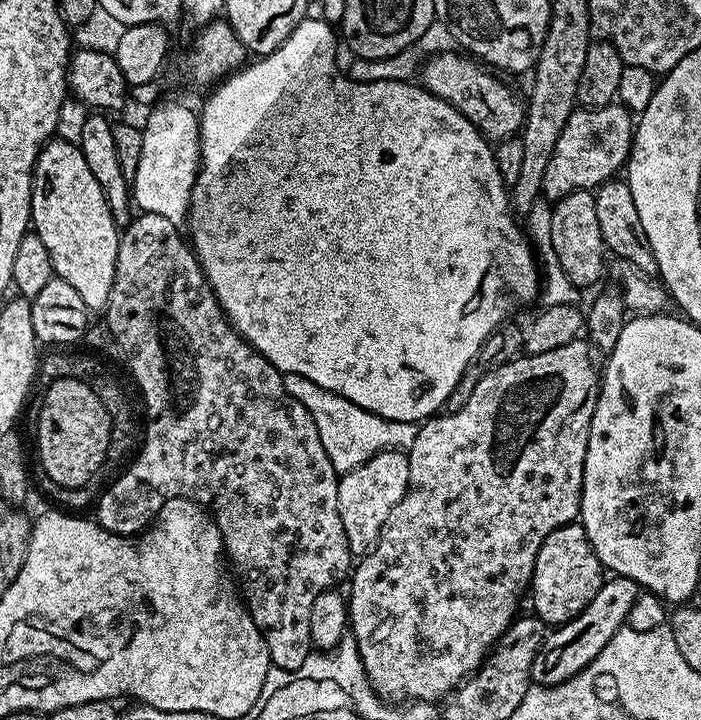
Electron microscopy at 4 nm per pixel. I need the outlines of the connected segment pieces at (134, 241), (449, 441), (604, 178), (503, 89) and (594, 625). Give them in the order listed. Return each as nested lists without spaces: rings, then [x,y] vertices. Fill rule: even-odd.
[[[140,212],[120,234],[114,286],[110,290],[106,309],[108,332],[116,339],[117,346],[124,351],[124,356],[128,359],[128,368],[132,371],[141,394],[144,395],[144,408],[149,416],[148,433],[145,436],[143,433],[142,443],[138,448],[140,457],[109,486],[108,493],[101,498],[94,516],[108,532],[119,536],[136,536],[151,525],[160,507],[170,498],[181,496],[203,504],[216,517],[216,525],[222,534],[227,563],[238,581],[238,588],[242,593],[248,613],[252,615],[252,621],[258,626],[266,642],[272,659],[272,667],[293,672],[298,670],[298,666],[302,666],[302,662],[306,662],[306,658],[314,652],[310,638],[310,606],[314,606],[314,598],[318,598],[318,594],[322,594],[327,588],[336,588],[339,580],[344,575],[345,579],[354,568],[354,557],[346,542],[346,530],[342,530],[342,518],[338,510],[338,486],[340,485],[338,473],[334,470],[326,450],[322,447],[322,438],[318,438],[318,426],[314,426],[314,418],[310,418],[306,406],[302,406],[302,402],[298,402],[286,390],[284,376],[277,368],[236,333],[228,317],[224,315],[222,306],[212,293],[208,279],[204,277],[200,263],[196,260],[191,243],[185,239],[182,232],[182,237],[180,237],[180,232],[178,225],[162,218],[162,214]]]
[[[584,338],[566,342],[566,346],[558,346],[558,350],[546,350],[546,354],[533,356],[521,354],[509,364],[503,364],[494,371],[487,372],[482,382],[474,386],[474,394],[470,394],[470,399],[466,401],[466,406],[462,406],[462,410],[429,418],[417,427],[414,442],[406,450],[410,470],[408,493],[401,498],[398,506],[394,506],[394,510],[390,510],[390,518],[386,518],[372,551],[355,565],[350,576],[352,589],[347,589],[346,592],[350,636],[356,642],[364,673],[381,700],[385,702],[443,701],[473,672],[480,669],[481,664],[487,660],[489,652],[499,642],[500,635],[512,625],[513,620],[517,619],[516,607],[520,604],[520,595],[523,592],[525,595],[526,589],[531,585],[532,571],[536,565],[538,550],[542,550],[542,542],[546,542],[551,532],[573,523],[580,515],[586,446],[602,379],[598,368],[596,372],[595,358],[597,359],[592,345]]]
[[[613,102],[601,108],[577,107],[570,114],[558,142],[554,142],[554,155],[544,171],[543,199],[553,202],[571,192],[595,190],[617,175],[625,167],[634,139],[634,116],[623,104]]]
[[[441,54],[431,57],[428,64],[423,65],[423,87],[427,88],[438,98],[442,98],[450,106],[454,106],[468,119],[475,128],[489,141],[499,142],[507,140],[509,136],[515,136],[524,127],[525,105],[520,104],[512,97],[512,92],[504,84],[499,84],[491,71],[485,70],[479,63],[465,58],[463,55]],[[468,59],[468,60],[463,60]],[[488,71],[488,72],[483,72]]]
[[[613,575],[608,579],[601,583],[598,594],[594,594],[594,598],[573,620],[567,620],[565,624],[553,627],[545,635],[544,645],[534,658],[533,685],[561,684],[574,678],[574,674],[581,672],[587,664],[594,662],[594,658],[598,658],[598,654],[602,654],[602,646],[606,646],[606,642],[614,638],[618,629],[625,627],[630,606],[634,606],[642,589],[639,584],[625,576]]]

